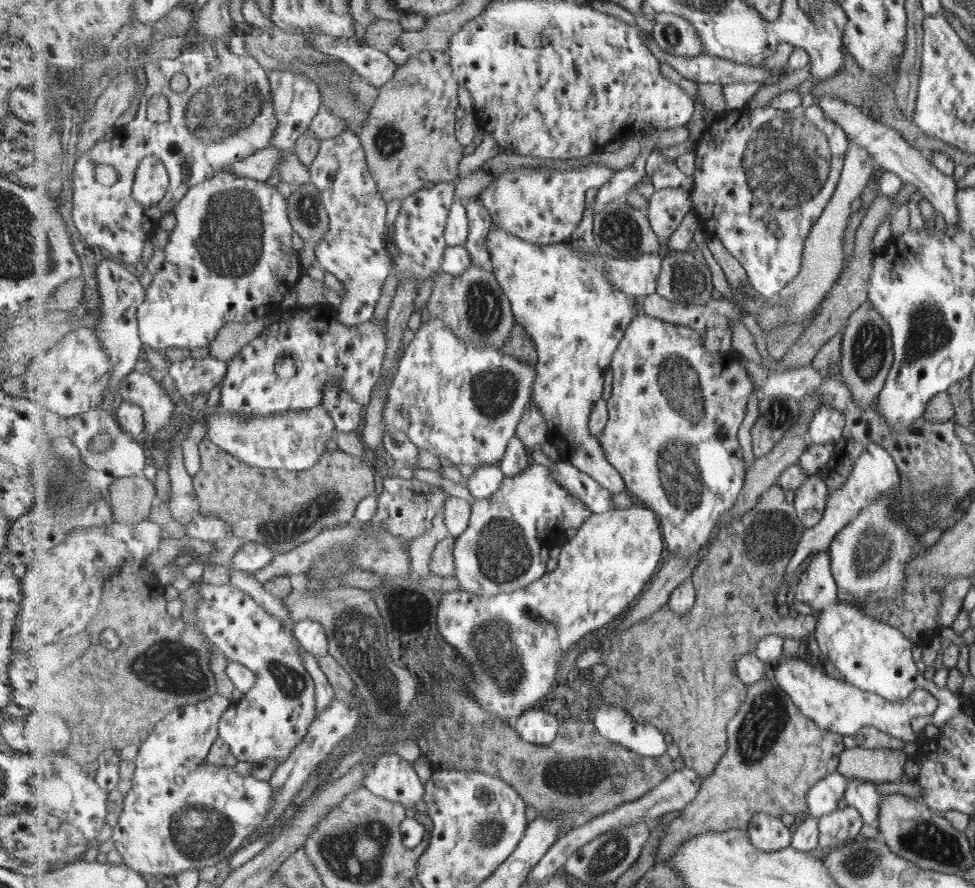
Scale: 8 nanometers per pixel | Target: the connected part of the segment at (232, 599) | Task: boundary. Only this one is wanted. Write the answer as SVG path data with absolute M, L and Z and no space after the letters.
M201 582L197 584L198 588L198 601L196 602L196 614L198 618L197 626L200 631L204 633L210 640L226 655L226 658L233 663L243 664L247 666L249 670L255 673L257 682L255 686L248 692L243 694L243 699L239 700L237 704L231 704L227 713L223 713L223 718L219 722L219 737L225 741L229 746L233 754L241 762L251 763L263 763L267 758L275 757L279 762L285 762L285 760L291 757L291 753L294 752L295 747L301 743L309 734L310 727L313 725L316 718L318 718L318 696L316 694L316 682L311 676L311 673L307 671L304 660L300 652L300 645L298 639L292 636L292 632L286 627L286 623L279 618L276 618L273 614L270 614L265 607L258 604L249 594L240 592L237 588L233 588L231 585L217 586L217 584L209 584L207 582Z

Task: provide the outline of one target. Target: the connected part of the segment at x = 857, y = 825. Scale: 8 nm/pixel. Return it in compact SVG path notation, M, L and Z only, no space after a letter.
M853 806L837 809L819 818L818 852L837 848L859 837L864 820L861 812Z

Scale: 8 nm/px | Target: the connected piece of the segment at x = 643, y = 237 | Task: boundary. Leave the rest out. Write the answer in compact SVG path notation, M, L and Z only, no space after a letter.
M622 199L611 201L595 215L594 230L597 247L609 258L631 261L648 253L663 253L660 237L653 230L648 214L631 207Z

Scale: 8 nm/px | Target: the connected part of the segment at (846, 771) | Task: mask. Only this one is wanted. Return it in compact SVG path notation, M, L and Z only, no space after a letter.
M856 746L852 749L845 749L839 757L837 770L852 779L863 779L874 783L896 782L905 775L905 761L909 756L902 749L869 749Z

